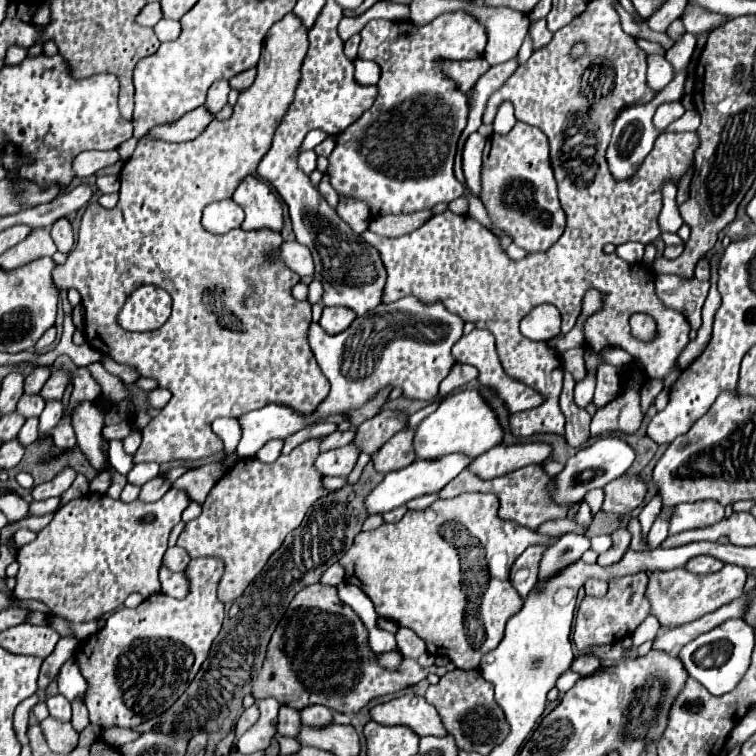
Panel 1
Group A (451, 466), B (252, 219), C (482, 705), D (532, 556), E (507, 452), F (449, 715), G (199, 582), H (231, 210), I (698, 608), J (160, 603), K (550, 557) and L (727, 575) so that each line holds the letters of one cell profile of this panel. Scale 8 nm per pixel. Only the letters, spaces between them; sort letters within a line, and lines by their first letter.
A
B
C F
D
E
G J
H
I L
K

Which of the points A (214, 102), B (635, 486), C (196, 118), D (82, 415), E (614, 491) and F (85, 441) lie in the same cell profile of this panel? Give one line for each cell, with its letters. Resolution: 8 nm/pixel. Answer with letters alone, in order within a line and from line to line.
A
B E
C
D F

